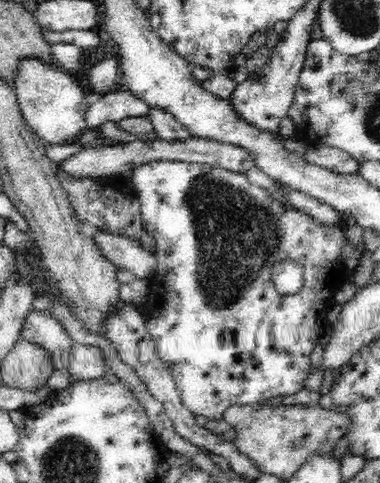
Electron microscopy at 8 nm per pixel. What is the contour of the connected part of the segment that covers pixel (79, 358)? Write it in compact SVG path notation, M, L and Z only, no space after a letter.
M75 342L70 351L70 366L68 366L68 373L73 383L97 379L108 372L106 368L108 364L100 348Z

